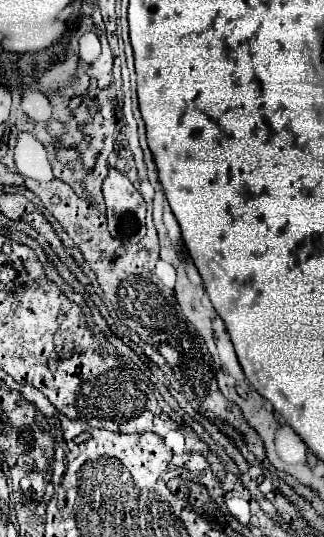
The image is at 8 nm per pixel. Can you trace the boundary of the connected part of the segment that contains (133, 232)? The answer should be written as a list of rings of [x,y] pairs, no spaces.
[[[109,170],[103,182],[109,232],[123,244],[139,244],[145,236],[145,200],[125,174]]]

